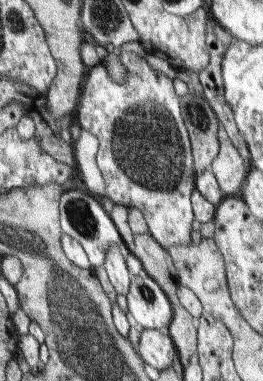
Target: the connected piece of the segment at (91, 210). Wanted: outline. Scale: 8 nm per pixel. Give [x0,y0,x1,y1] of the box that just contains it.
[58,189,124,269]

